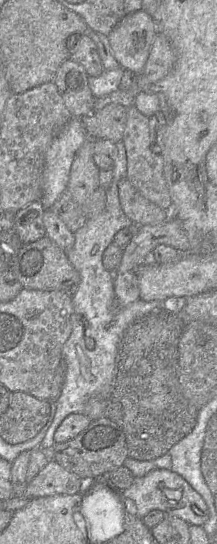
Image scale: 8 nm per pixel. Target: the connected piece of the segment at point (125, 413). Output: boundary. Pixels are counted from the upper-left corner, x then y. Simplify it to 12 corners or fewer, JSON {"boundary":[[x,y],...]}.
{"boundary":[[159,310],[121,336],[106,416],[153,461],[201,408],[179,382],[185,326]]}

